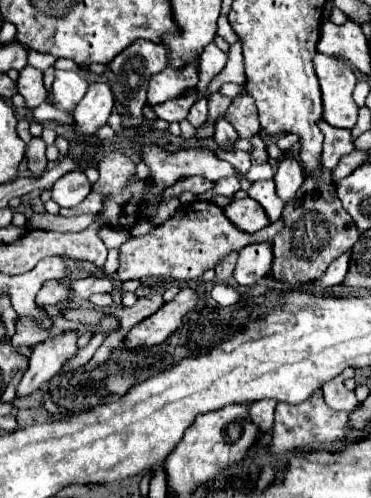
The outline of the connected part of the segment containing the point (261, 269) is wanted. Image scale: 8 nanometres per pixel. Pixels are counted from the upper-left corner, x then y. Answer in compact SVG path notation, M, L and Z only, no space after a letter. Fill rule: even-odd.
M252 243L240 251L234 279L242 287L254 287L262 277L270 273L274 255L270 243Z

